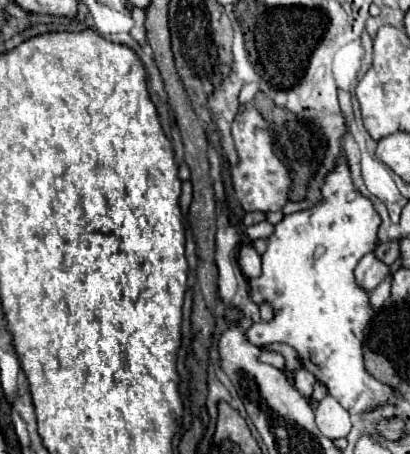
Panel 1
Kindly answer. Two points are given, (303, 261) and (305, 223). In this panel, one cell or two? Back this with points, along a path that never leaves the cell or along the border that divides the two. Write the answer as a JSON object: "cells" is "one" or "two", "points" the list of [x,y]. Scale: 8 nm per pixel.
{"cells":"one","points":[[304,242]]}

